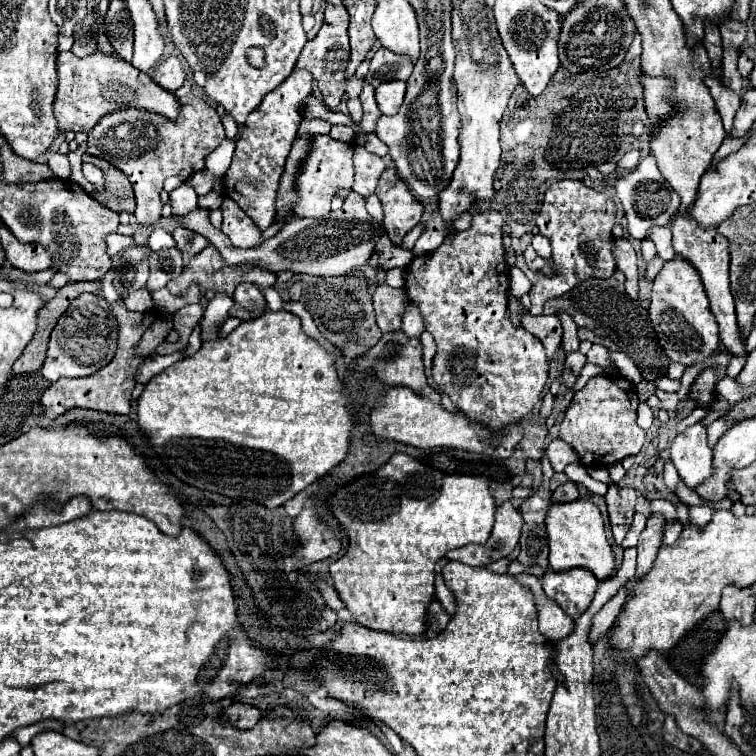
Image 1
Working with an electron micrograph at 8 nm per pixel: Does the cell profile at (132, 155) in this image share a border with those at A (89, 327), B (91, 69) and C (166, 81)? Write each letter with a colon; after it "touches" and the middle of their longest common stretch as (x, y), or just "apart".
A: apart
B: touches (140, 110)
C: apart

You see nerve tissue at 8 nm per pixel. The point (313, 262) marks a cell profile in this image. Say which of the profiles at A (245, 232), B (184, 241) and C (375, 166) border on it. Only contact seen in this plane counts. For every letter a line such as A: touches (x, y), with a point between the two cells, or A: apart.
A: touches (238, 246)
B: touches (194, 231)
C: touches (358, 193)

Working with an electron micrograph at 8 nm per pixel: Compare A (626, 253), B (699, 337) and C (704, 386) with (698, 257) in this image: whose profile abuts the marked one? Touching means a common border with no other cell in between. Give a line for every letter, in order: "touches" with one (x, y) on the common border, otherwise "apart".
A: apart
B: touches (706, 296)
C: touches (726, 353)

